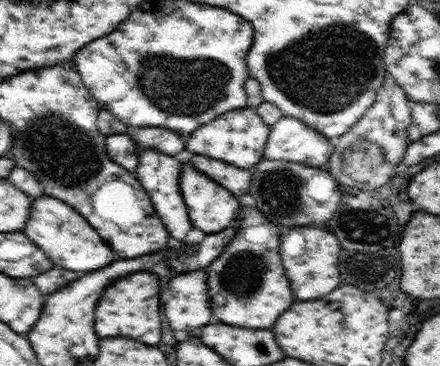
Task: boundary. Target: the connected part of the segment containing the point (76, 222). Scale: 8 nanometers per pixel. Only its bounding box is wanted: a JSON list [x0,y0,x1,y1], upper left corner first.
[24,195,114,271]

